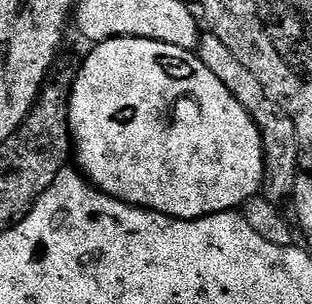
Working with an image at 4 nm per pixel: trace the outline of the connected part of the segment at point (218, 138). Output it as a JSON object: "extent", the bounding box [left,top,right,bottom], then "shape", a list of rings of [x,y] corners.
{"extent":[68,38,264,220],"shape":[[[111,38],[105,42],[95,43],[91,47],[88,59],[80,66],[80,75],[72,82],[72,93],[68,104],[70,128],[72,129],[72,145],[74,147],[74,162],[80,165],[80,170],[89,178],[91,185],[102,194],[129,202],[131,206],[139,206],[142,210],[153,210],[156,214],[164,214],[167,218],[194,220],[205,218],[211,214],[226,214],[236,212],[243,207],[246,200],[257,197],[264,185],[264,149],[262,136],[254,124],[254,120],[242,108],[242,104],[202,64],[199,53],[183,50],[174,44],[162,44],[158,40],[145,38]]]}

